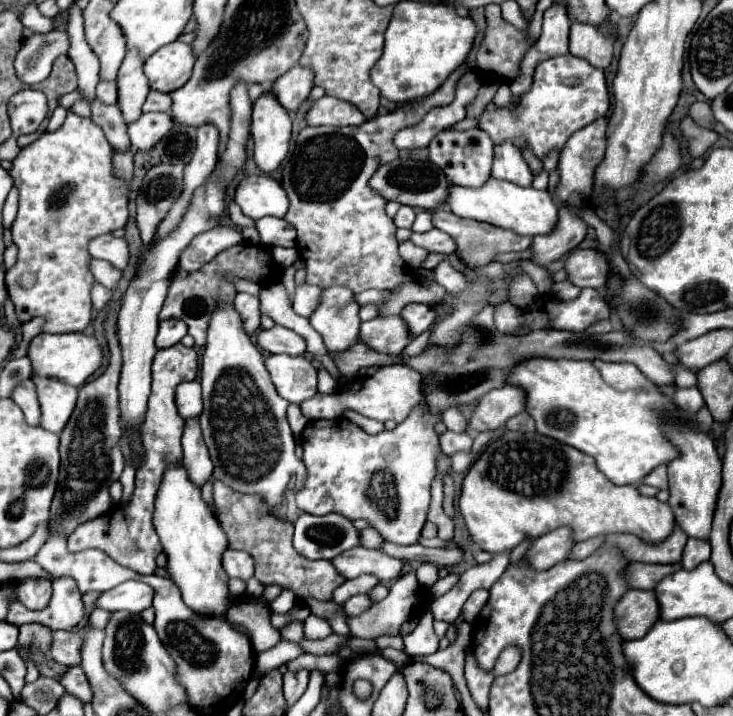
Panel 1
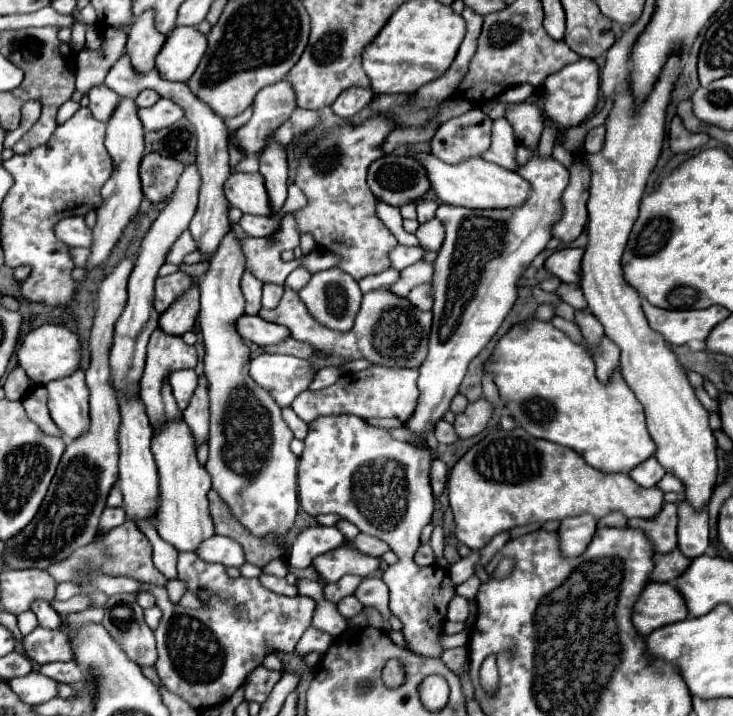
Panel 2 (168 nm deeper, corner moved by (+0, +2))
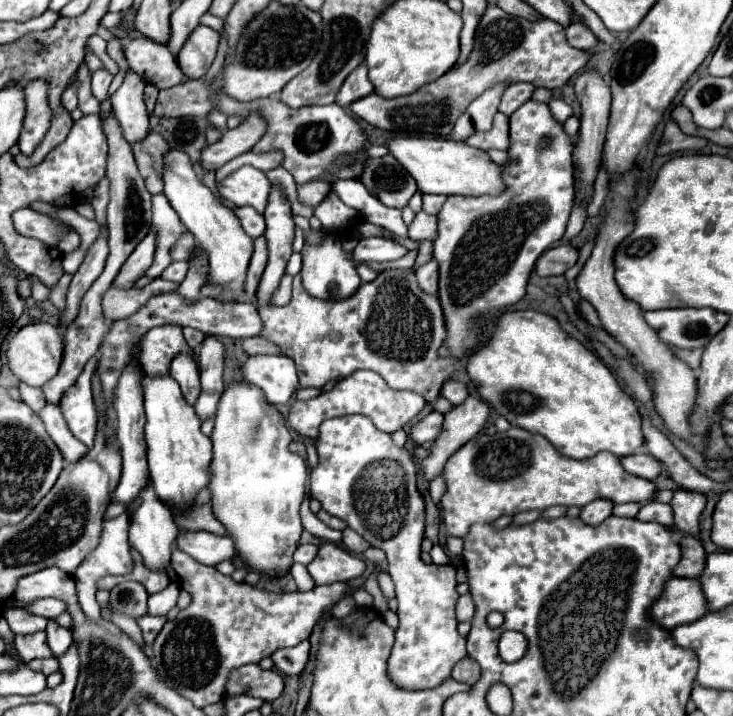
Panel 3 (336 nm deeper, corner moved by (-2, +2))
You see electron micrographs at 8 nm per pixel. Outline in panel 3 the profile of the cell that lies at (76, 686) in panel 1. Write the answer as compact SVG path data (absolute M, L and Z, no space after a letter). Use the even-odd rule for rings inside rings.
M56 658L30 660L30 662L28 662L28 666L30 666L32 670L36 670L36 672L42 672L44 676L50 676L50 674L54 674L54 672L58 672L58 670L60 670L60 666L58 666L58 660L56 660Z

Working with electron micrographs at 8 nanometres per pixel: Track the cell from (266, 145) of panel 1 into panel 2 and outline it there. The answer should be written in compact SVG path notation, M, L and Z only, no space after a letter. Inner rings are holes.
M268 140L262 160L260 160L260 174L264 178L268 200L270 200L270 216L278 216L280 208L288 198L288 164L286 164L286 150L272 140Z

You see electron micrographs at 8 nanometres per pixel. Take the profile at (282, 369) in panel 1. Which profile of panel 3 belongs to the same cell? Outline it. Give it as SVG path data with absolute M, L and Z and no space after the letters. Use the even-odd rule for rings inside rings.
M250 356L242 366L244 380L262 388L270 404L286 404L296 394L296 364L288 356Z

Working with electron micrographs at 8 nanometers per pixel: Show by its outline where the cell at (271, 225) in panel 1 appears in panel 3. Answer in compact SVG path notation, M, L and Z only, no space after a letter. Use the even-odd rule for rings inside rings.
M242 206L242 208L236 208L234 214L238 216L238 220L240 220L240 224L242 224L242 228L246 230L248 236L258 238L258 236L264 234L264 230L266 230L266 226L264 226L264 216L258 214L254 208Z

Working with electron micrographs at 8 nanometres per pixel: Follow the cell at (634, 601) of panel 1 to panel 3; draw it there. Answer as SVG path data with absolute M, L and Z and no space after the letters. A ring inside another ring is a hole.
M674 576L664 584L660 598L650 608L650 618L666 630L694 622L704 614L704 596L700 596L700 584L690 578Z

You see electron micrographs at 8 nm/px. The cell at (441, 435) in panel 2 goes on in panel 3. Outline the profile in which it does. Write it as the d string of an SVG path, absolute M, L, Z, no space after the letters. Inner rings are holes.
M430 412L424 420L420 420L416 426L412 426L410 434L418 444L432 442L432 440L436 440L440 436L442 424L444 424L444 416L440 412Z

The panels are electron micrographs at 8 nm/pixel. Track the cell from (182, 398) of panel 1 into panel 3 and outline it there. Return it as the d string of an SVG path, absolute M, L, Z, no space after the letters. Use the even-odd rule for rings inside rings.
M176 356L170 366L170 376L180 384L184 400L192 406L200 394L198 366L192 356Z

